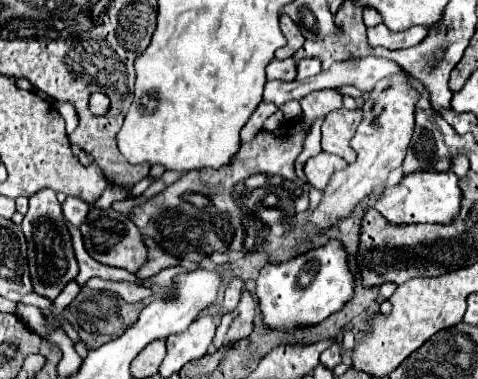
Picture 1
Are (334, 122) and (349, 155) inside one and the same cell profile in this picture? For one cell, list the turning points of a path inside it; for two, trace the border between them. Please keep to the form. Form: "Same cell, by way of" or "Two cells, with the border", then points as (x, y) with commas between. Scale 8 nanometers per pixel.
Same cell, by way of (341, 135)

